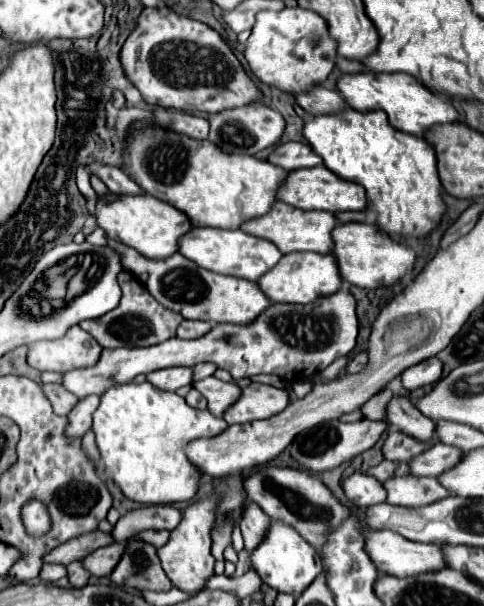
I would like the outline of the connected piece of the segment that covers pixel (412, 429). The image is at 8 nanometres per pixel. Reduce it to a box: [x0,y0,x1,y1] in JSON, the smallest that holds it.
[386,397,436,443]

